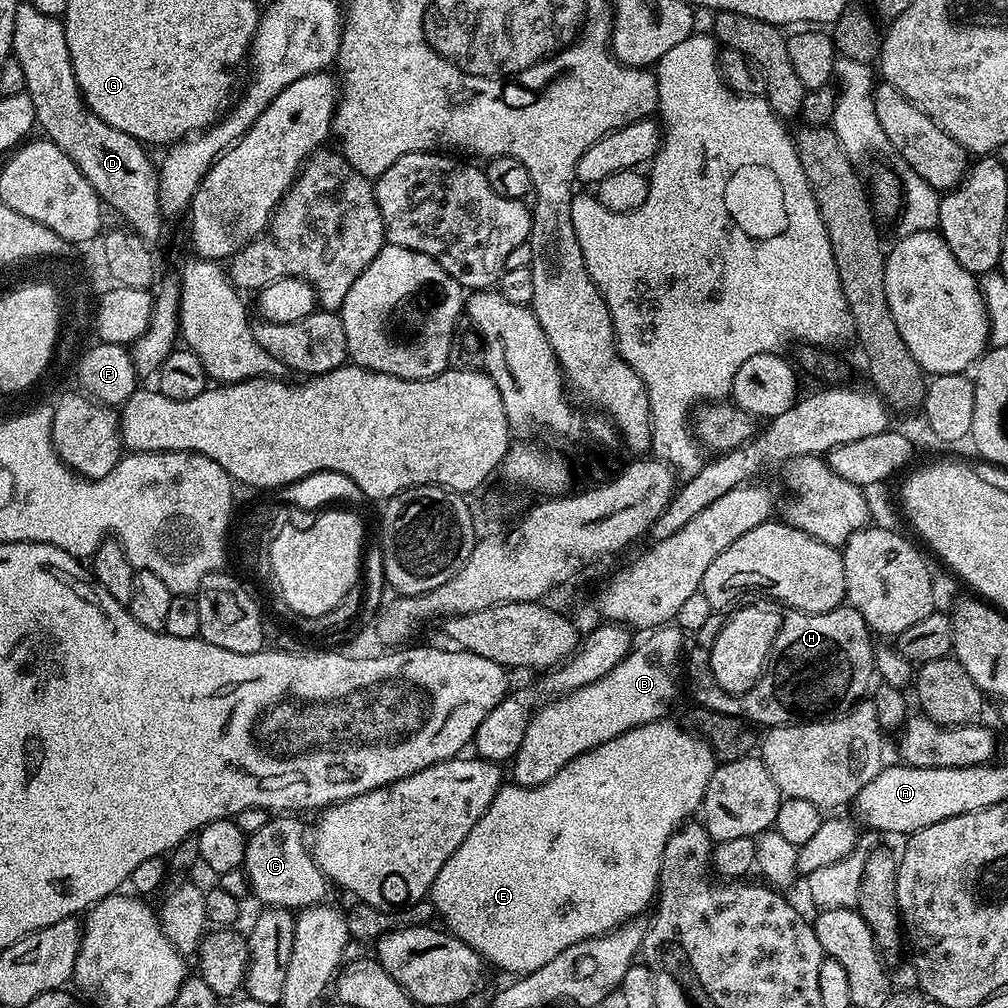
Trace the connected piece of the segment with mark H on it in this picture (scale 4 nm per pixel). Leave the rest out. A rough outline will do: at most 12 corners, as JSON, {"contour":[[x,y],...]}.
{"contour":[[851,606],[789,611],[748,692],[712,696],[706,618],[686,652],[697,705],[753,725],[848,711],[874,676]]}

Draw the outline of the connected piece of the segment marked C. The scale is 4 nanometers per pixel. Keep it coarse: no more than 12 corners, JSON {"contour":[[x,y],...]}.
{"contour":[[273,815],[242,869],[269,908],[329,899],[303,822]]}

